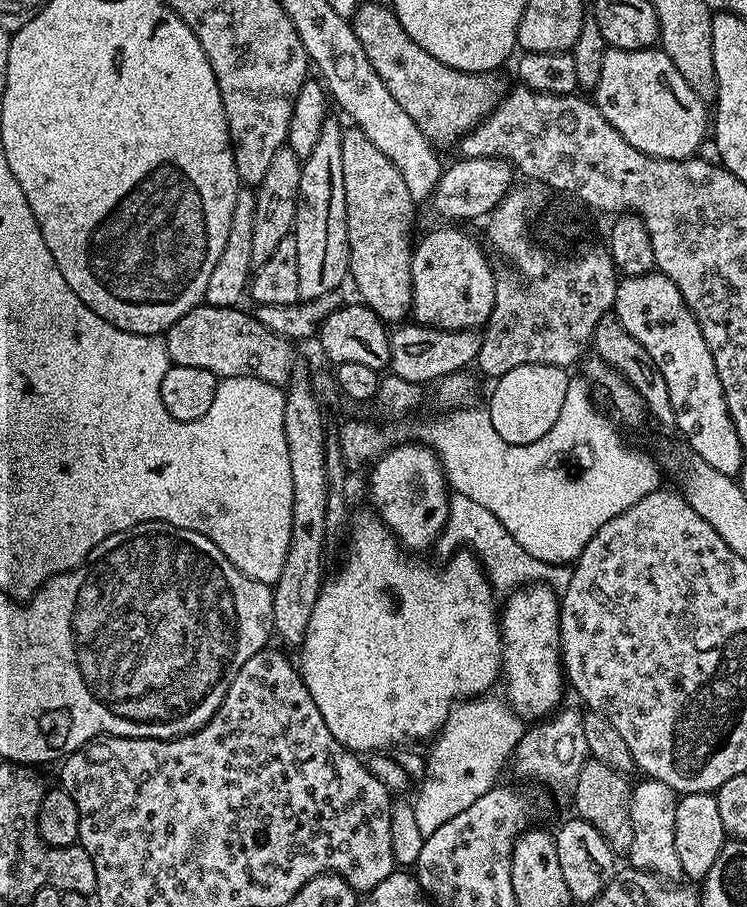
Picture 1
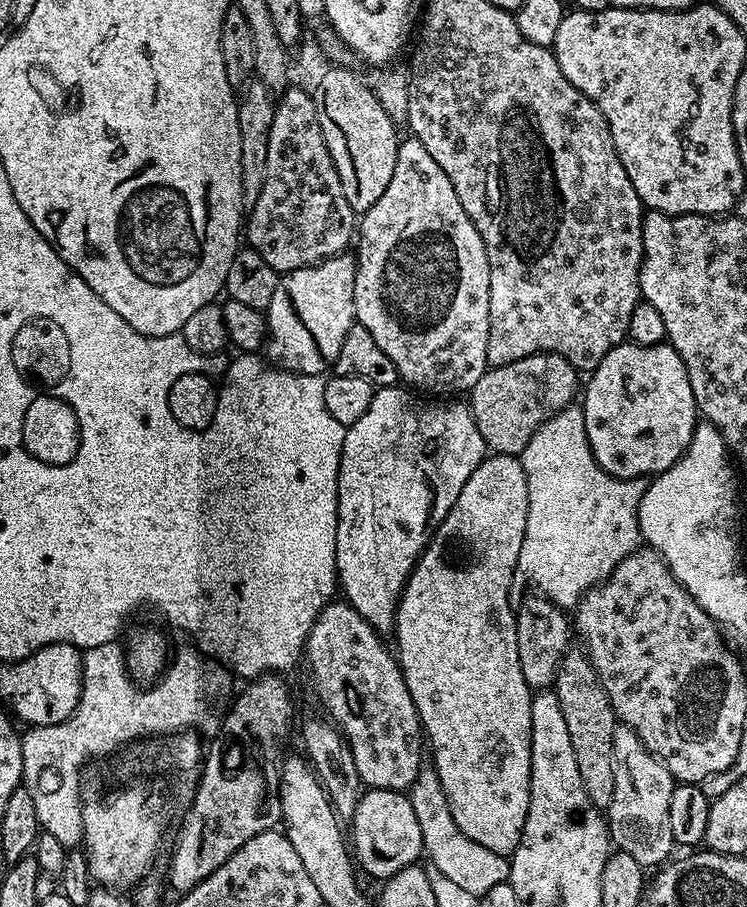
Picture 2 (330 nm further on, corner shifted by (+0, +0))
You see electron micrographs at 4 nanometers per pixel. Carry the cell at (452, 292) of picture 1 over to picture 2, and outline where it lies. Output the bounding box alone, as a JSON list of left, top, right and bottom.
[354,139,490,394]

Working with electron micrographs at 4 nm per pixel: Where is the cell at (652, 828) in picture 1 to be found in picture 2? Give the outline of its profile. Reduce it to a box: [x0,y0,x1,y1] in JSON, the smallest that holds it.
[606,726,674,866]

